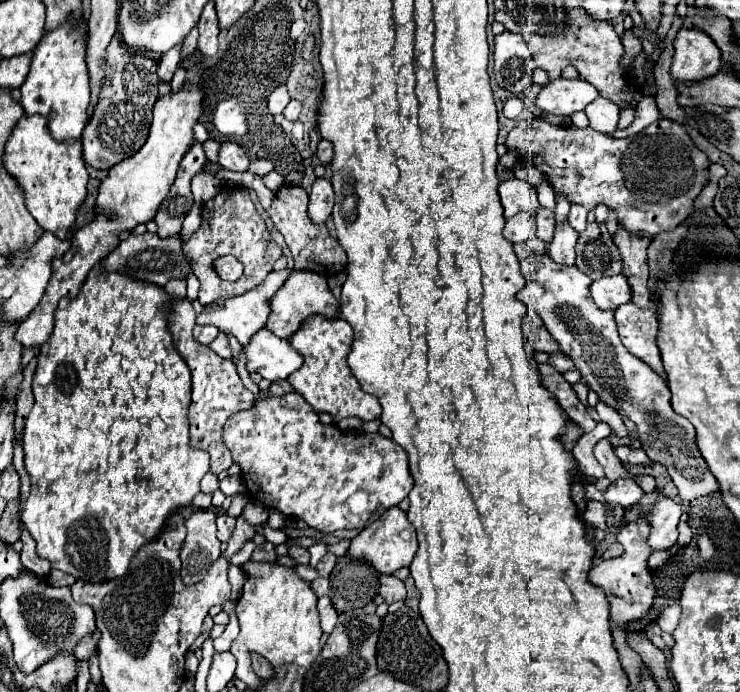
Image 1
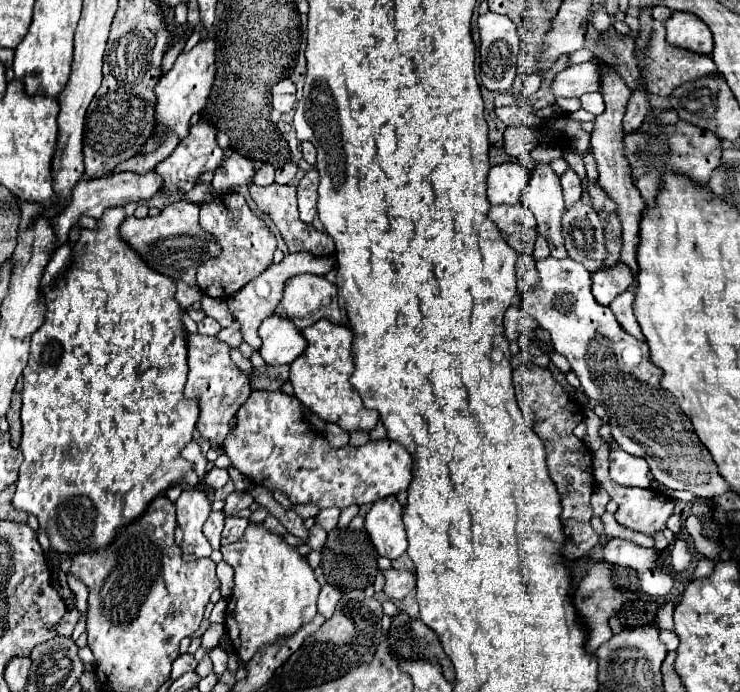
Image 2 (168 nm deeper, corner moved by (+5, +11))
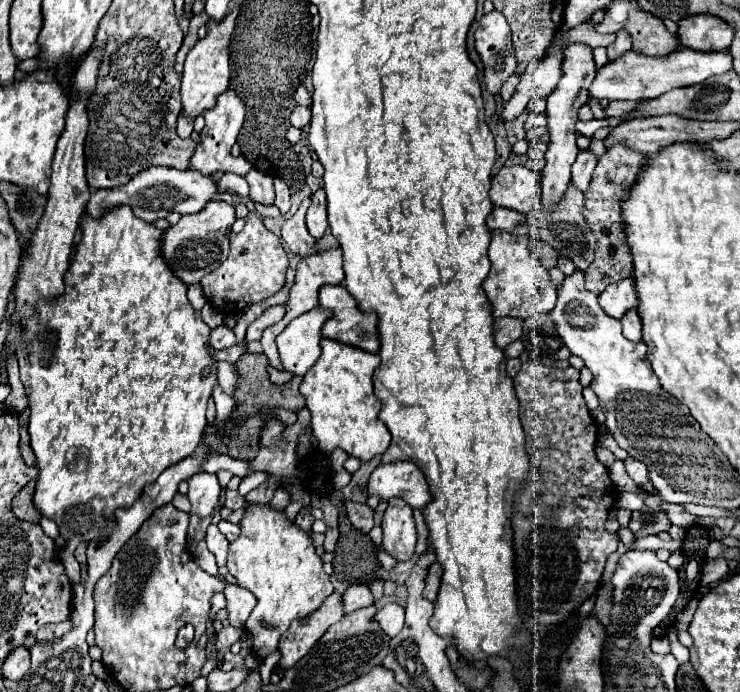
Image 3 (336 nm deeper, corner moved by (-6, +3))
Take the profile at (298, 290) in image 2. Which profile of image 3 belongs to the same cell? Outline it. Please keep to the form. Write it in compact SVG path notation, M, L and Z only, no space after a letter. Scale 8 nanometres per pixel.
M324 286L320 288L318 306L332 312L332 316L322 326L322 336L352 344L366 352L378 352L378 330L376 316L362 314L356 300L348 294L344 286Z

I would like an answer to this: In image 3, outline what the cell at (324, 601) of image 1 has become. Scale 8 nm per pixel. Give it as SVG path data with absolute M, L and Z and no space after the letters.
M354 584L342 592L342 604L344 604L344 614L348 614L358 608L374 604L374 598L366 584Z

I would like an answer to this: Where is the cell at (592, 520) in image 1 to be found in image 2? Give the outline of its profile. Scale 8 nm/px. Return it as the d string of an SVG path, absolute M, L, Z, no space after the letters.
M599 488L599 490L593 494L593 498L591 498L591 506L593 506L595 516L603 516L607 502L609 502L609 494L607 494L603 488Z

